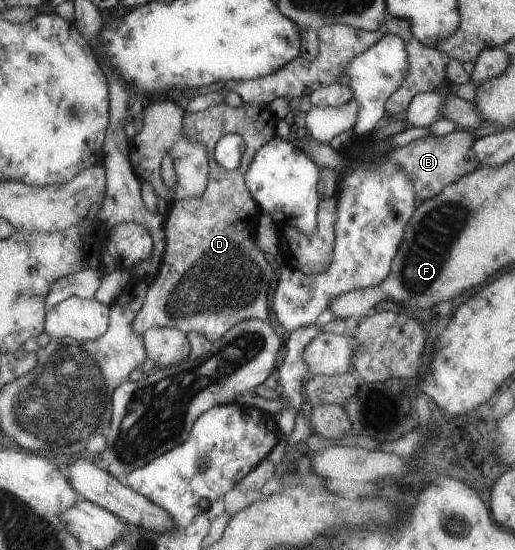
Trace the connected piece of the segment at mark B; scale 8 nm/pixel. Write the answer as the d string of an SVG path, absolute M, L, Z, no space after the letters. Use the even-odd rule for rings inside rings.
M459 130L459 132L449 132L445 136L426 135L395 149L391 158L397 166L401 166L403 171L407 172L407 178L411 178L416 205L435 197L446 185L456 182L477 168L479 162L474 158L473 142L475 139L469 132Z

